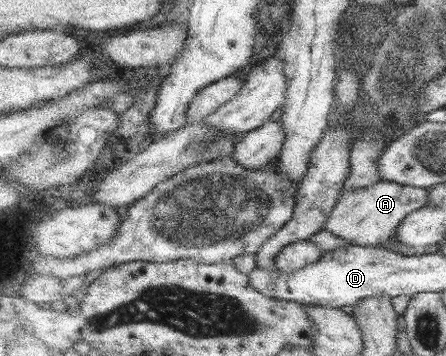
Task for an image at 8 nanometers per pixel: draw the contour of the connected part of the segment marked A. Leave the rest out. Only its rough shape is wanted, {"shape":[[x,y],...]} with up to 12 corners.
{"shape":[[381,181],[344,192],[325,230],[349,244],[391,246],[428,189]]}

